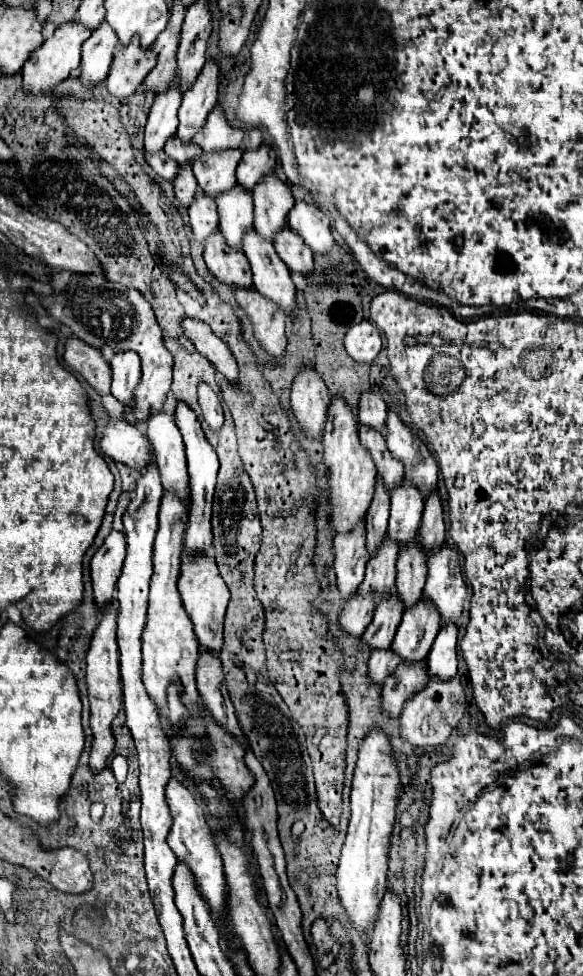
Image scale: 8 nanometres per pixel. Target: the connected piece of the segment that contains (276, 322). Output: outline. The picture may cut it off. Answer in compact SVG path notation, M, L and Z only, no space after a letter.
M234 291L234 297L242 311L246 313L254 339L272 359L282 359L286 353L286 317L278 313L272 301L266 301L258 291Z

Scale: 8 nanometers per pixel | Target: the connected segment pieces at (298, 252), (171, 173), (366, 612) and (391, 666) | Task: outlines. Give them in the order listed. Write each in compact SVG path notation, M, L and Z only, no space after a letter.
M286 227L286 233L278 237L278 245L274 245L274 249L292 273L298 273L304 277L314 273L314 257L310 249L306 249L306 245L302 245L302 241L298 241L294 233L290 233L290 227Z
M164 151L158 155L158 157L146 157L146 161L148 161L148 165L156 171L156 175L158 177L162 177L164 181L174 181L174 177L178 175L178 163L174 163Z
M354 593L354 597L346 601L346 609L342 609L340 613L340 629L344 631L344 635L354 639L362 637L372 621L374 609L374 597L360 597L358 593Z
M390 649L386 653L372 653L368 661L368 681L372 685L382 685L384 679L390 673L394 673L396 667L398 667L398 657L394 657Z

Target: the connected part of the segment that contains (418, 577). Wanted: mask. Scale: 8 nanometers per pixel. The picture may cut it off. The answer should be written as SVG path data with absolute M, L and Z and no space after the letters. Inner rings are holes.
M414 545L400 553L398 557L398 577L396 577L396 593L402 599L404 609L410 609L422 597L422 589L426 583L426 559Z

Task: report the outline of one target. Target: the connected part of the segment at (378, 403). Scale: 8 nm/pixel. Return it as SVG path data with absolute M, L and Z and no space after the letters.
M372 391L362 393L360 409L358 409L358 419L362 425L382 433L386 427L386 413L388 413L388 407L380 395L376 395Z

